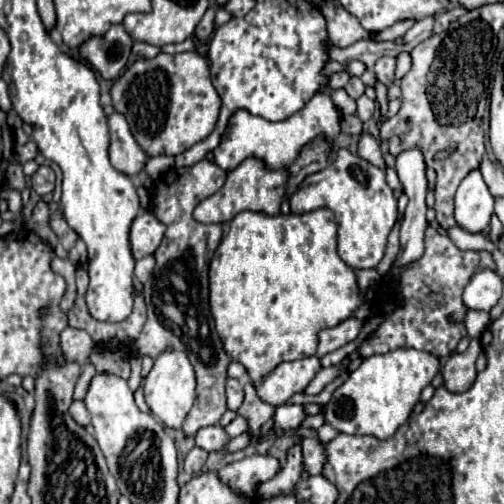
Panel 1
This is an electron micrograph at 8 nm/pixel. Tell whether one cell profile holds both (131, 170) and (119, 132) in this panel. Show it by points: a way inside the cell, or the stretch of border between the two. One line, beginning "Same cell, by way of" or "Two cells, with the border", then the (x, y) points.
Same cell, by way of (131, 158)

